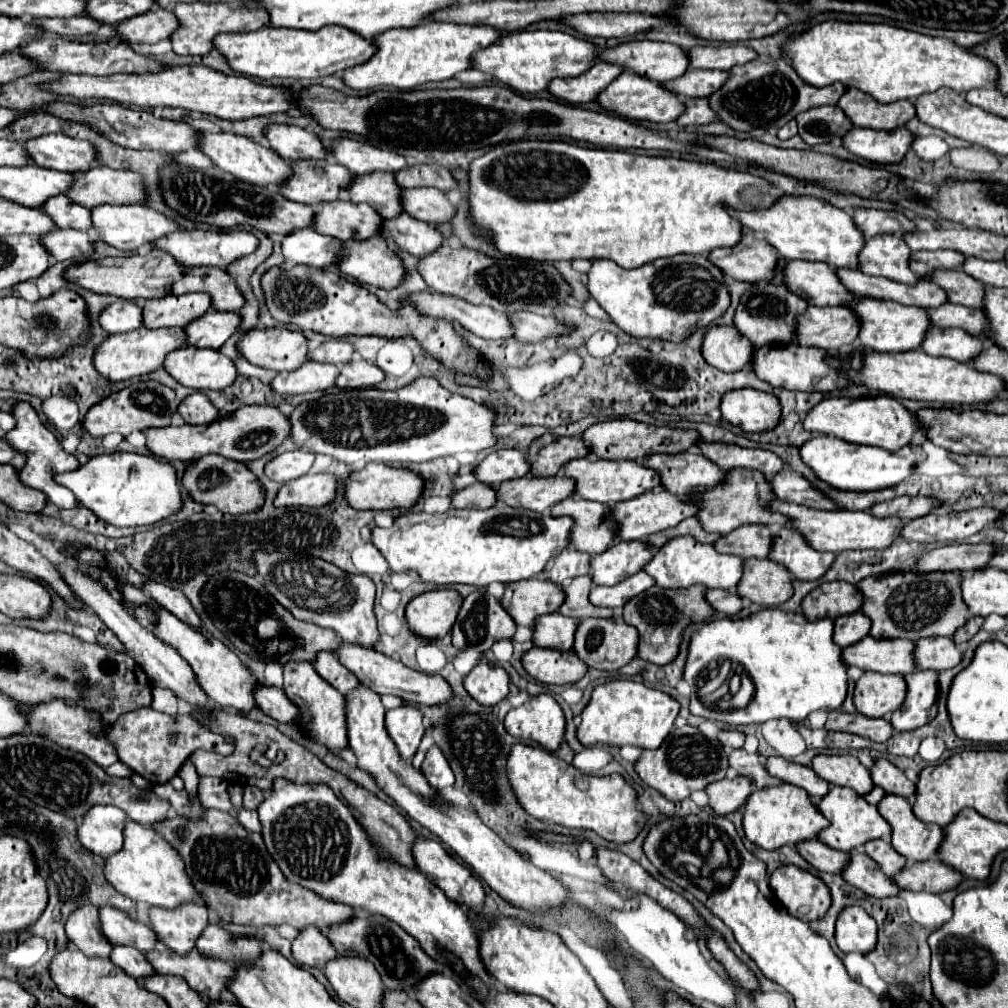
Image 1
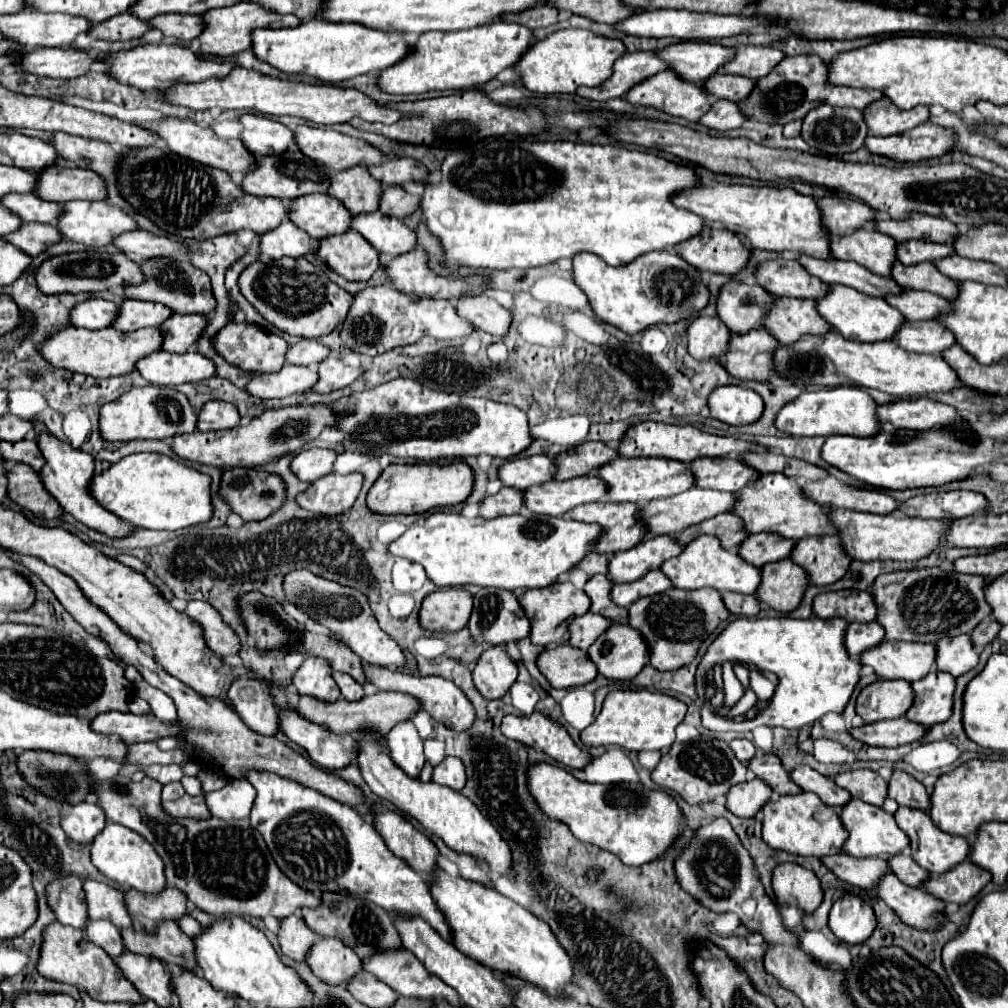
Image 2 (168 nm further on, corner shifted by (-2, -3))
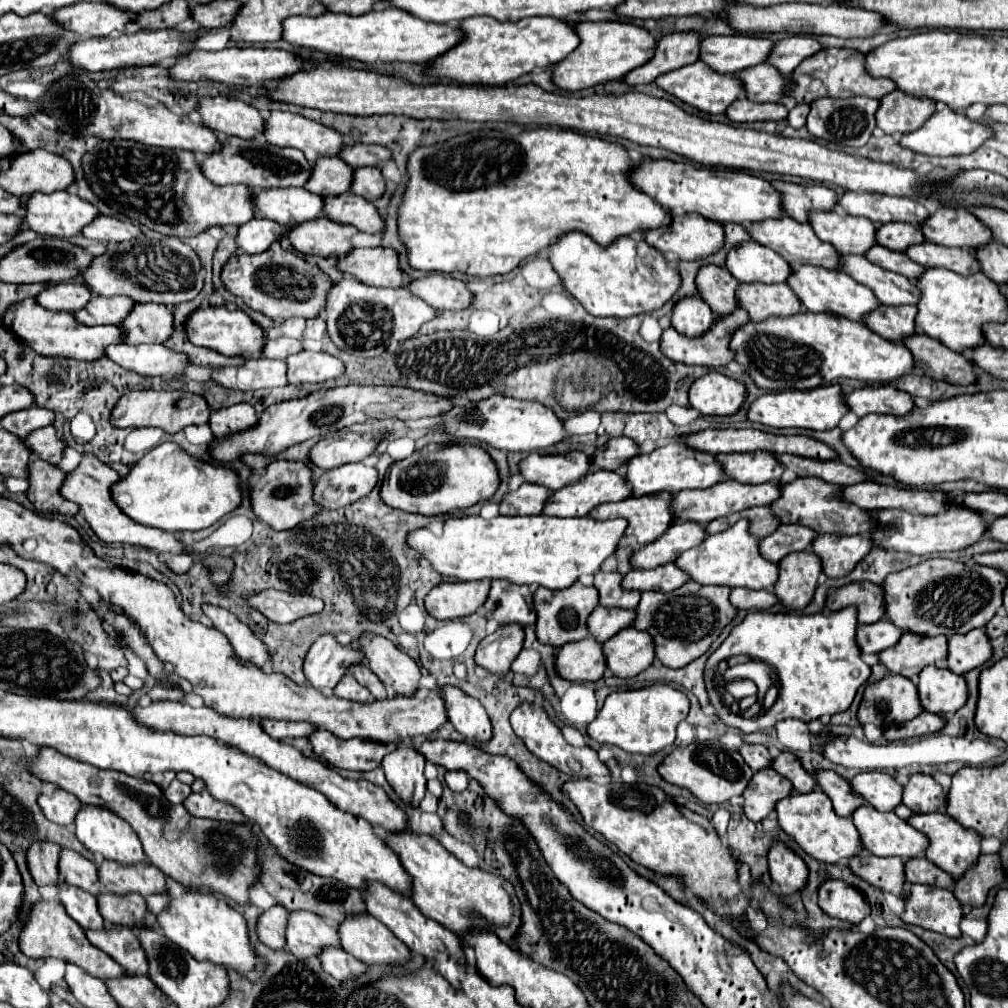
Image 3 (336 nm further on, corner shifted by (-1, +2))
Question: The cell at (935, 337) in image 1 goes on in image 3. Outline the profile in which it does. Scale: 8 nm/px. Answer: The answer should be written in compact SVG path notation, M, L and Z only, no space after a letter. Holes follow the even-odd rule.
M879 305L879 309L875 309L871 317L867 317L865 327L869 327L871 331L879 333L889 341L901 343L905 335L915 333L915 315L917 315L915 305L899 305L899 307Z

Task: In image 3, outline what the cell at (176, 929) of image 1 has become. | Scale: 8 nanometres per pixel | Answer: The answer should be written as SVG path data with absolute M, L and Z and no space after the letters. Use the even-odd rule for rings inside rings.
M99 861L99 881L103 889L115 893L139 893L143 897L153 893L165 893L165 875L151 865L141 861L139 865L119 865L117 861Z

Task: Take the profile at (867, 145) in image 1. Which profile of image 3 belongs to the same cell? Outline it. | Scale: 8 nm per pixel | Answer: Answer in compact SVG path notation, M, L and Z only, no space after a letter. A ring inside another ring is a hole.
M943 109L939 113L933 113L933 117L927 119L921 129L903 135L899 143L903 147L915 151L915 153L947 157L947 155L967 155L967 153L973 153L975 149L979 149L989 139L991 139L991 129L987 129L985 123L973 121L967 115L961 115L961 113L953 111L953 109Z

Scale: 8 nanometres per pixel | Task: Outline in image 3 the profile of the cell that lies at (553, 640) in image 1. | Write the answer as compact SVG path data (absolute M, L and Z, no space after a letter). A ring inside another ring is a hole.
M601 605L591 613L591 617L587 621L591 635L599 643L611 639L613 635L617 635L625 627L631 627L633 623L635 623L635 611L631 611L631 609L607 609Z

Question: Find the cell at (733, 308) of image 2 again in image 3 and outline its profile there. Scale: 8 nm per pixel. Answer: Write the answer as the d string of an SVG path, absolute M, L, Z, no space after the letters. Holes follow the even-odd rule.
M703 265L697 271L695 285L701 299L711 307L715 315L729 315L737 307L737 279L725 267Z

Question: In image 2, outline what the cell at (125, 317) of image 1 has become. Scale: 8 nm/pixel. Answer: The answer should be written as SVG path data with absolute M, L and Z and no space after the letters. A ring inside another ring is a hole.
M90 298L72 310L70 320L74 326L86 330L104 330L104 328L112 328L112 322L116 322L118 312L120 310L114 302L102 298Z

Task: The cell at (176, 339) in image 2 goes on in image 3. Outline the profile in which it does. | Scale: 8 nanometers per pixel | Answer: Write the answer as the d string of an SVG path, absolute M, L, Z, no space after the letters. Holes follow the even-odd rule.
M135 303L131 315L121 321L121 329L127 333L127 345L163 343L173 331L173 315L165 305Z

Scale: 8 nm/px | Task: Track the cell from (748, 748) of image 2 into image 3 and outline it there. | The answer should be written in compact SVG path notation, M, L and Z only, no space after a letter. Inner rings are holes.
M745 745L739 749L739 753L743 755L743 759L747 761L747 765L753 769L753 771L759 771L759 769L765 769L771 765L773 757L769 755L769 749L765 745Z

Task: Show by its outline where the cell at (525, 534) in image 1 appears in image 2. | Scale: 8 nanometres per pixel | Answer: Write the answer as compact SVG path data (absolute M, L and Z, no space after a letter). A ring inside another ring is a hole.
M434 512L422 526L410 526L388 550L392 556L422 564L428 578L438 588L466 584L502 590L544 588L550 586L558 574L576 566L592 550L600 534L602 530L598 524L584 524L558 516L512 514L484 520L452 512Z

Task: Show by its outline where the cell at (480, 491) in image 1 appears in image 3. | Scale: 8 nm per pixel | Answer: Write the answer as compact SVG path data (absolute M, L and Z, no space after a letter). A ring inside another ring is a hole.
M523 483L517 491L511 491L505 495L501 503L501 513L503 515L539 515L549 495L551 491L543 485Z

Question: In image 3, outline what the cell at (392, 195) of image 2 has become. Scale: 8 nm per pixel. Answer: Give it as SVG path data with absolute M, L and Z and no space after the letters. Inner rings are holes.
M377 167L353 169L351 191L357 193L357 195L361 195L361 197L365 197L367 201L375 201L385 191L385 181L383 181L381 171Z

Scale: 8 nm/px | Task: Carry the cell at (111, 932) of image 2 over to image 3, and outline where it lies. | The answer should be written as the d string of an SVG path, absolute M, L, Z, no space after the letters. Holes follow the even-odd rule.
M63 879L55 885L59 899L71 919L75 919L83 929L101 929L103 917L97 909L95 895L83 893L83 889L75 889L75 885L67 885Z

